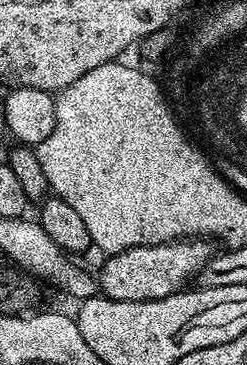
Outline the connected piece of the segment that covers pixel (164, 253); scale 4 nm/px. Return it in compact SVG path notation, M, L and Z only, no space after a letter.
M180 240L122 250L120 254L110 255L107 263L97 271L98 289L102 297L122 302L148 302L173 296L205 268L213 255L211 246L207 240Z

